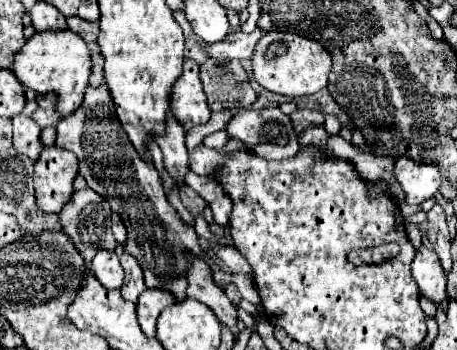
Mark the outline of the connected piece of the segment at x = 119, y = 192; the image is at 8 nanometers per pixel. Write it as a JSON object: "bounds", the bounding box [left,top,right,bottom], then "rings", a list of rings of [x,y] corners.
{"bounds":[56,85,232,301],"rings":[[[100,85],[98,89],[88,87],[84,107],[80,107],[80,111],[58,123],[56,147],[76,153],[80,163],[80,175],[86,179],[88,187],[102,195],[110,203],[112,211],[122,217],[128,229],[124,249],[140,263],[148,289],[164,289],[172,293],[176,301],[184,301],[188,287],[186,273],[190,269],[190,259],[186,257],[186,253],[204,259],[210,267],[214,283],[226,289],[226,285],[232,281],[232,275],[222,271],[208,257],[208,253],[198,243],[194,227],[186,225],[176,213],[176,209],[168,203],[160,175],[154,165],[150,161],[142,161],[140,155],[136,155],[132,143],[126,139],[122,125],[116,119],[114,103],[108,95],[106,85]]]}

